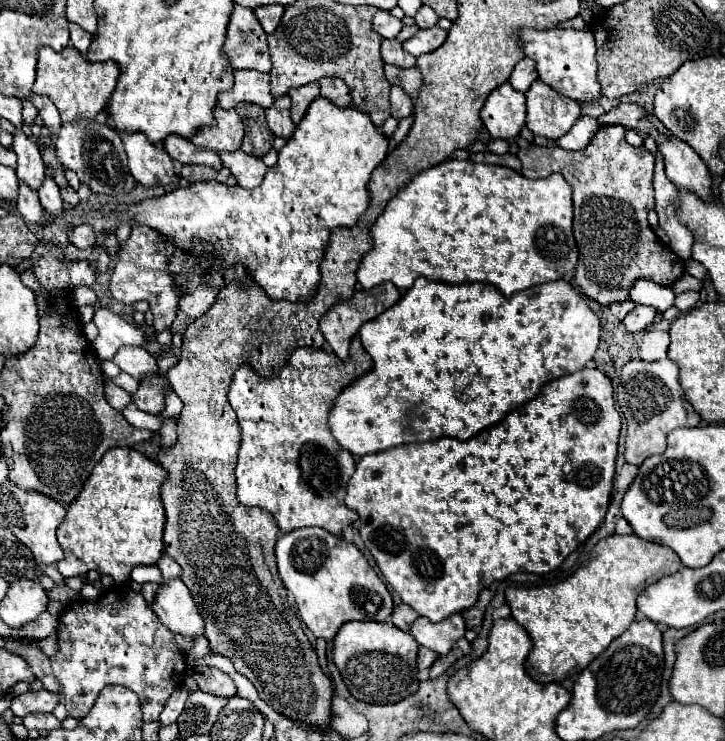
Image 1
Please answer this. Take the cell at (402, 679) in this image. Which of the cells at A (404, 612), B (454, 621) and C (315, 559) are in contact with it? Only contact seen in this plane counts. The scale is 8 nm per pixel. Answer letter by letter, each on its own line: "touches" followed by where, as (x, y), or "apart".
A: touches (398, 627)
B: touches (414, 639)
C: touches (358, 620)

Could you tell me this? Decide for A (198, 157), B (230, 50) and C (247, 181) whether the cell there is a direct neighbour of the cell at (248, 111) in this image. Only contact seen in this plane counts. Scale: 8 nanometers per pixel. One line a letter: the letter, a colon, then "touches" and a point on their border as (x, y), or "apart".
A: apart
B: apart
C: touches (250, 154)

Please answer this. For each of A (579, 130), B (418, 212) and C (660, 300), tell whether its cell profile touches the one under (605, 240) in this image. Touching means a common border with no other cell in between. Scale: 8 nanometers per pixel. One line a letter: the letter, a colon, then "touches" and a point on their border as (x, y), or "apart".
A: touches (583, 147)
B: touches (563, 178)
C: touches (645, 279)

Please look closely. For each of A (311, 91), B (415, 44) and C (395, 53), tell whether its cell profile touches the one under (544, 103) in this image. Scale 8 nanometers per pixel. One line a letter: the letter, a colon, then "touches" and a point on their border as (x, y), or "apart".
A: apart
B: apart
C: apart

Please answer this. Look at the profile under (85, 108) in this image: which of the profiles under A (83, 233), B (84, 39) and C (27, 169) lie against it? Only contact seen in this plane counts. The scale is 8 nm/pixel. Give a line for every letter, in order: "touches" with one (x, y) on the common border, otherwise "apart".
A: apart
B: touches (76, 49)
C: apart

